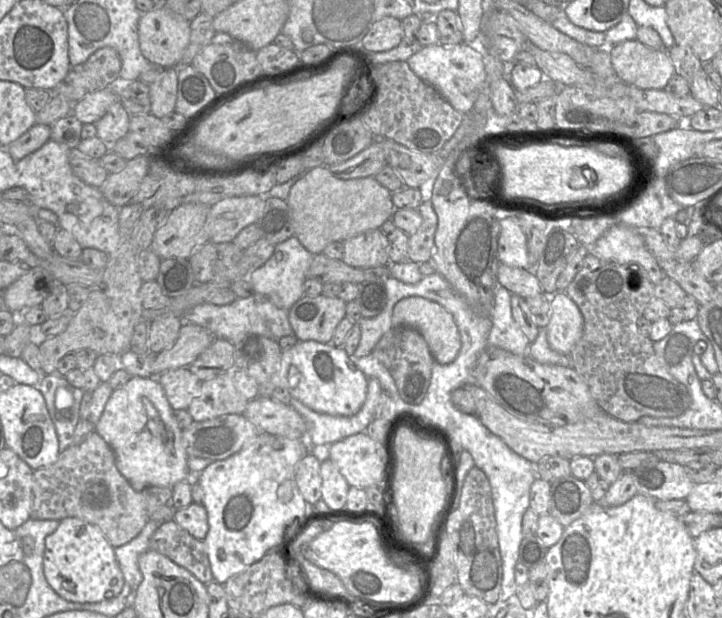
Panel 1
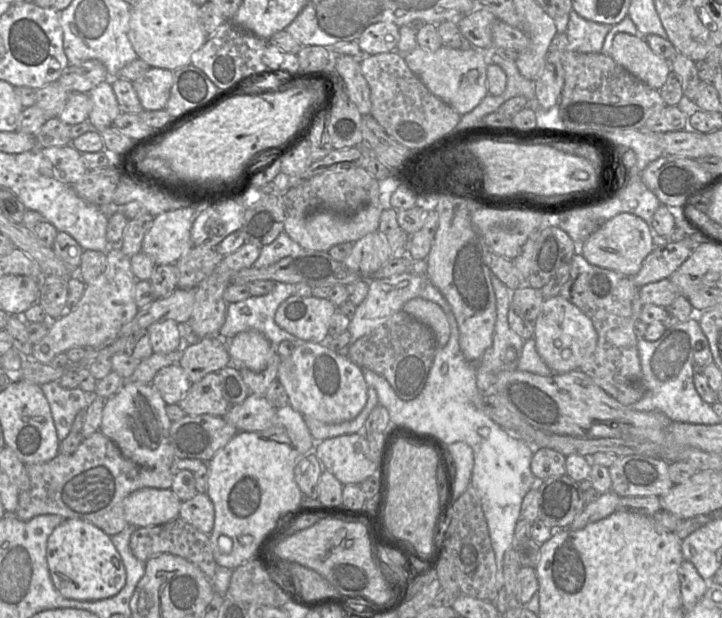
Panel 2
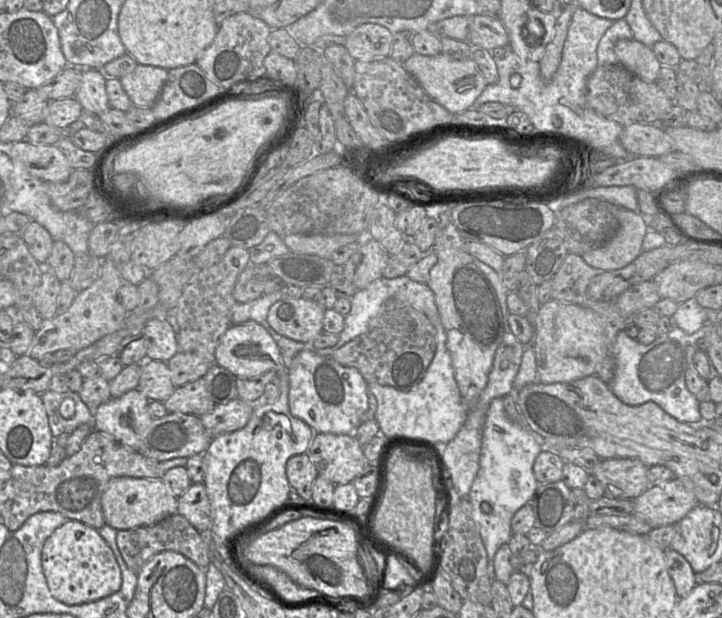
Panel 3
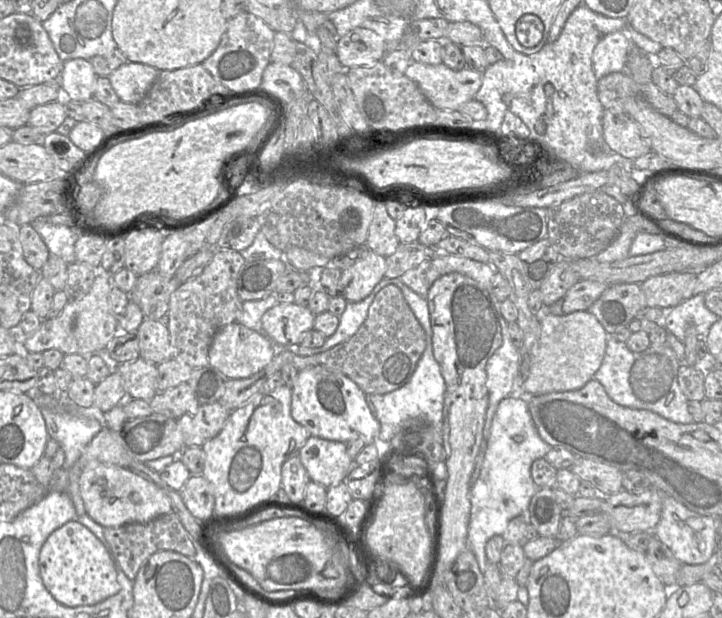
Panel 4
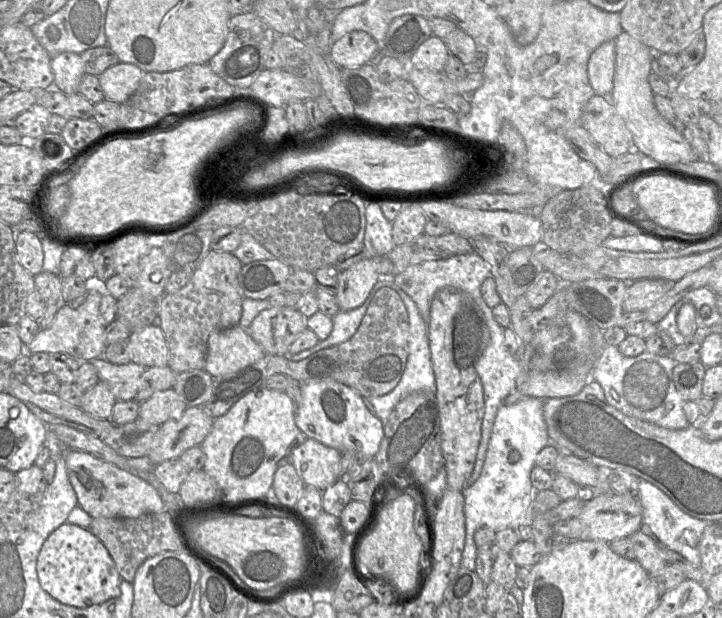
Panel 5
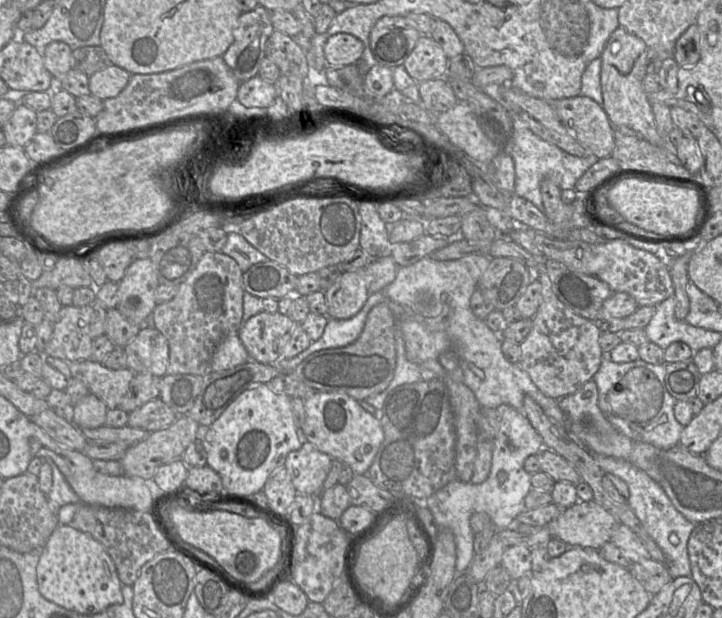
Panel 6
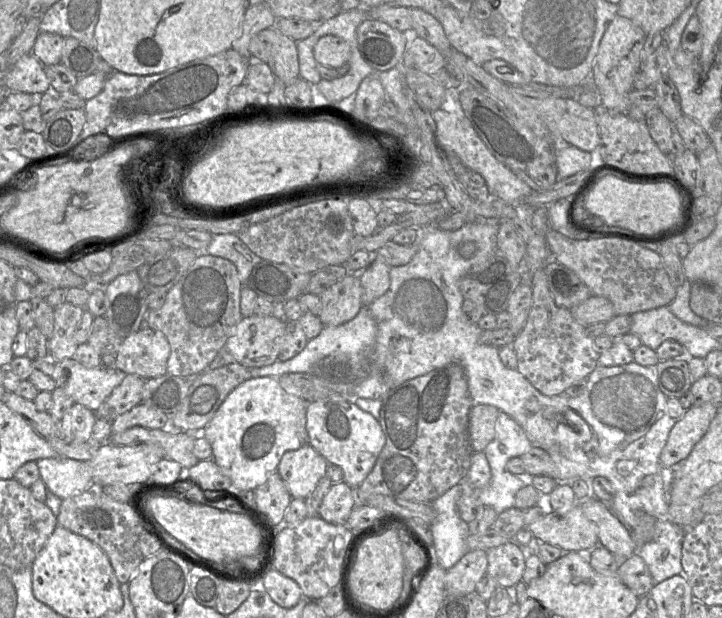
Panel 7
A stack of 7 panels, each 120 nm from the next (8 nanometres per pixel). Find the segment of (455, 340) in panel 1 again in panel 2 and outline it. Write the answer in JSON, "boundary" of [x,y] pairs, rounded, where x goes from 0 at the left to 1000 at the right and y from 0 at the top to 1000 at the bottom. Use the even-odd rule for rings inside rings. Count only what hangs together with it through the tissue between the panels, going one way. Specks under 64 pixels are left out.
{"boundary":[[[572,482],[558,494],[557,503],[597,531],[605,565],[620,555],[625,540],[623,526],[616,505],[607,492],[584,482]]]}

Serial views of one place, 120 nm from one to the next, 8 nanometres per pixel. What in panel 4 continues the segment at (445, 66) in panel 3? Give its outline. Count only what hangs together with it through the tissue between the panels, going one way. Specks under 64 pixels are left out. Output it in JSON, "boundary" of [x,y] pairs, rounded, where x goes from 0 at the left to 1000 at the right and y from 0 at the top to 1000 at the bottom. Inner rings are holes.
{"boundary":[[[571,99],[560,120],[578,136],[591,162],[605,178],[634,178],[640,168],[655,160],[668,139],[668,118],[650,108],[630,115],[614,102],[596,105]]]}

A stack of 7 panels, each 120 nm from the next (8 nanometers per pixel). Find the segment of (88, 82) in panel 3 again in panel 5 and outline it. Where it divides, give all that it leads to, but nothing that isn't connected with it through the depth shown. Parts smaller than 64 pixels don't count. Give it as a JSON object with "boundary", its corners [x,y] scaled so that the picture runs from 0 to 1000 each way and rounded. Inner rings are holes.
{"boundary":[[[84,84],[71,95],[75,121],[75,142],[91,154],[108,150],[108,136],[118,120],[111,89],[102,84]]]}

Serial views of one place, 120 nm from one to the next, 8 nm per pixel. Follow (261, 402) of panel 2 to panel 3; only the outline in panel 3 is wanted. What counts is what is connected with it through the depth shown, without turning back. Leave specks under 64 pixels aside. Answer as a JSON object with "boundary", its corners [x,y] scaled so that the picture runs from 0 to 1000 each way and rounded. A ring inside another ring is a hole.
{"boundary":[[[327,644],[313,654],[299,655],[295,665],[277,673],[291,706],[324,699],[345,683],[353,652]]]}

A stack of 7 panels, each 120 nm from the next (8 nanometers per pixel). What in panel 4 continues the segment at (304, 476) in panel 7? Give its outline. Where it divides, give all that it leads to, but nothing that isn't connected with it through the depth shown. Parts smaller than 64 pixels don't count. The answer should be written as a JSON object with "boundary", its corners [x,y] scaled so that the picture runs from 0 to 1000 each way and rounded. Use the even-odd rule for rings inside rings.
{"boundary":[[[429,706],[425,710],[414,730],[414,741],[431,778],[452,790],[465,786],[476,778],[490,754],[490,746],[482,736],[479,717],[450,712],[438,706]]]}

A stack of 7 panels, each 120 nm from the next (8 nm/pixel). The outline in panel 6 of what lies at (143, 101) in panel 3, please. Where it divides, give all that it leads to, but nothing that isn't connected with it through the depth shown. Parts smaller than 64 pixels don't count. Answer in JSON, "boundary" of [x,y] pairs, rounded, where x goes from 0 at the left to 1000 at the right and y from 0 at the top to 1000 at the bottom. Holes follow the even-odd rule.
{"boundary":[[[154,104],[123,126],[126,152],[145,162],[162,157],[179,134],[181,120],[173,112]]]}

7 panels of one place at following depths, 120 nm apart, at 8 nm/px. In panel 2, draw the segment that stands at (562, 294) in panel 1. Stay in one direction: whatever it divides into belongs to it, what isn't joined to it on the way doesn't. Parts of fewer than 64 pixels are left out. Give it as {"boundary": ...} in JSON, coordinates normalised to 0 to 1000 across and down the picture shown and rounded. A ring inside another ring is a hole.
{"boundary":[[[777,477],[753,485],[740,521],[740,536],[742,566],[765,604],[803,599],[806,587],[824,566],[828,550],[817,515]]]}

